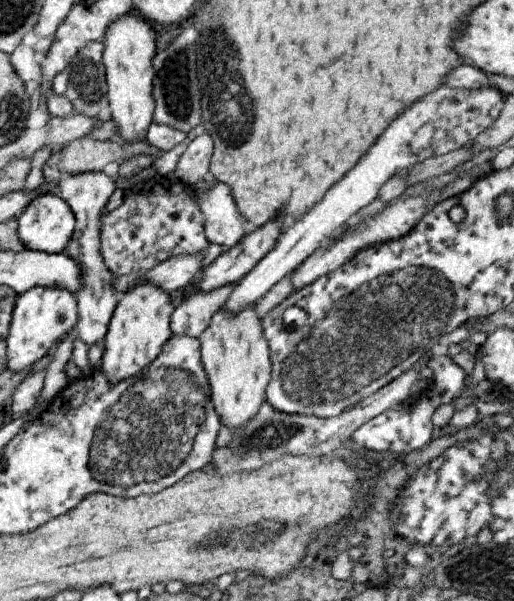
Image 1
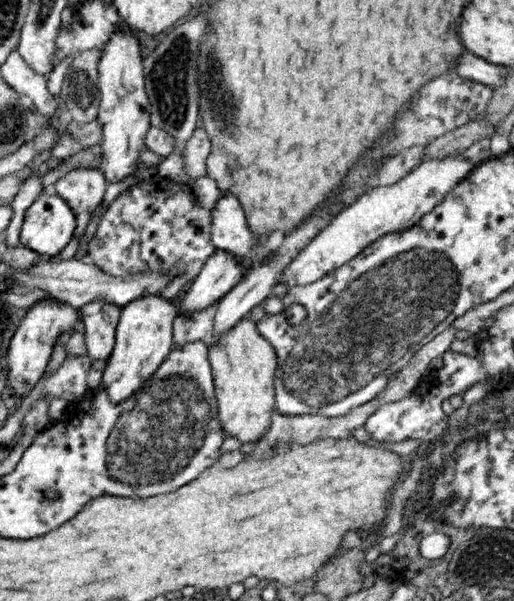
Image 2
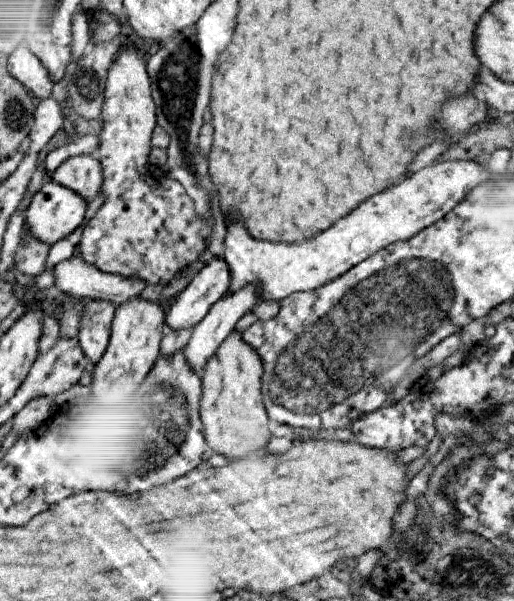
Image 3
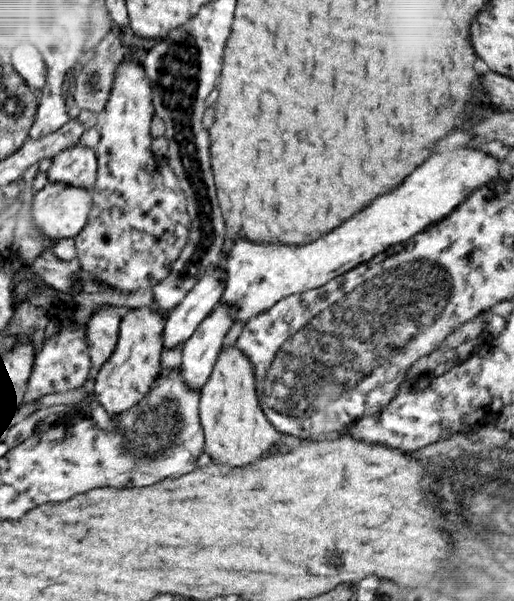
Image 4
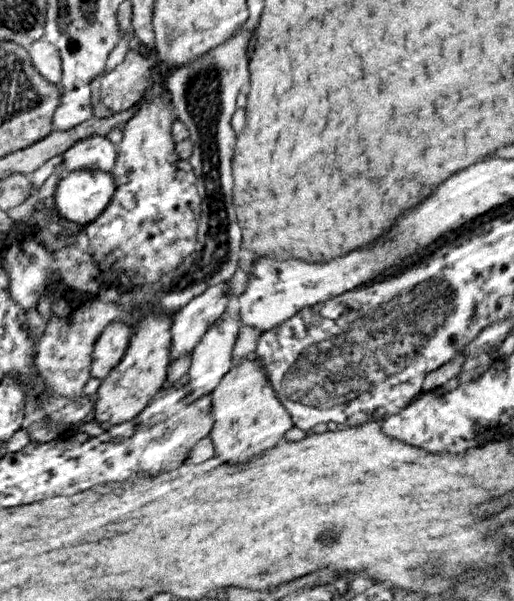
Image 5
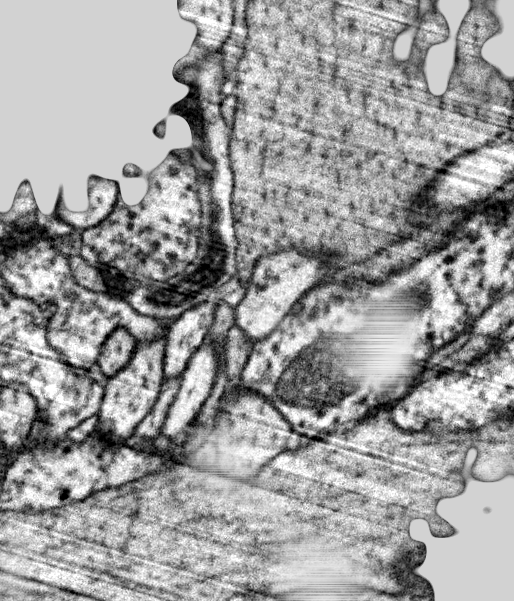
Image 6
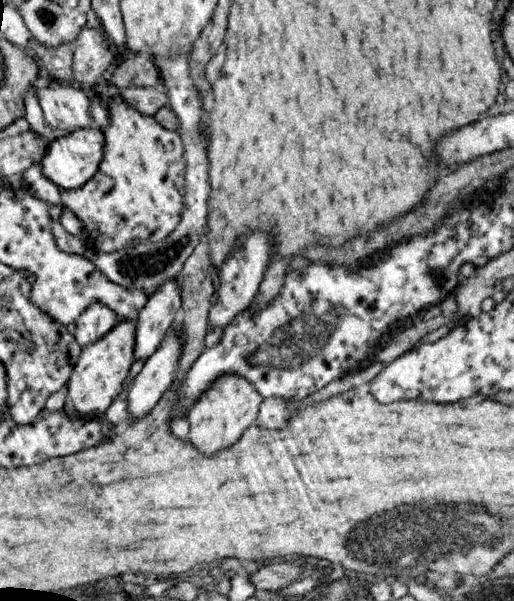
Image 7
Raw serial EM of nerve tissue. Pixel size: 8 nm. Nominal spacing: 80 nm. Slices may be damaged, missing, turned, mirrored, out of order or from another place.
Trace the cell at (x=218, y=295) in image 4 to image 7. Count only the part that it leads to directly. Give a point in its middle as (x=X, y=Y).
(x=162, y=306)

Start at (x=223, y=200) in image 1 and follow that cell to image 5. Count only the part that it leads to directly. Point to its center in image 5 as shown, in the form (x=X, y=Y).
(x=280, y=288)

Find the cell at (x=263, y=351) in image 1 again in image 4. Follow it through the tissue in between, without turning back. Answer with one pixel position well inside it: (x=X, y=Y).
(x=235, y=428)

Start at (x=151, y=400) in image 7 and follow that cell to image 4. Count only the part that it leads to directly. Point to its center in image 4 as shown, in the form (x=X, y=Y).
(x=200, y=353)

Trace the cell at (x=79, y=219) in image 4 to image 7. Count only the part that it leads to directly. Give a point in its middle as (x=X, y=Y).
(x=70, y=162)

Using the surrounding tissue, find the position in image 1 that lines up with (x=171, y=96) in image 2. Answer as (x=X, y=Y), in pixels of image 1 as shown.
(x=177, y=95)

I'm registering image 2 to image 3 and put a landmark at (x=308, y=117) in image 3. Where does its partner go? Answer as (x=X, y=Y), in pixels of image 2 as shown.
(x=303, y=111)

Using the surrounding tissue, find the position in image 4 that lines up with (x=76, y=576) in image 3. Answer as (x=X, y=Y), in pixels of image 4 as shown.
(x=74, y=574)

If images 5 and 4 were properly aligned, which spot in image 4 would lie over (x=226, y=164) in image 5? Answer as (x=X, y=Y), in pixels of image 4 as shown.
(x=206, y=155)

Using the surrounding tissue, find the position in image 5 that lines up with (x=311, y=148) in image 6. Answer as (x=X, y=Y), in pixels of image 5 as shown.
(x=317, y=169)

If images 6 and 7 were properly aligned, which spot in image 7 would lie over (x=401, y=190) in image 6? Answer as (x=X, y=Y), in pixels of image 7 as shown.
(x=382, y=161)

